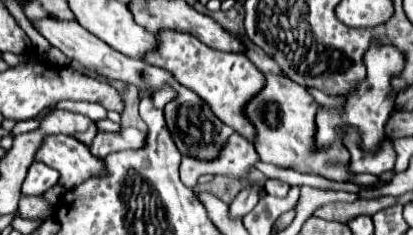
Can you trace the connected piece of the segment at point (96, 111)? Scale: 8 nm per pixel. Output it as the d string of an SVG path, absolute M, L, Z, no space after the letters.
M58 101L56 103L58 109L68 109L68 111L76 111L76 113L82 113L86 117L90 117L92 121L98 121L98 119L104 119L106 117L106 109L98 103L82 103L82 101Z

